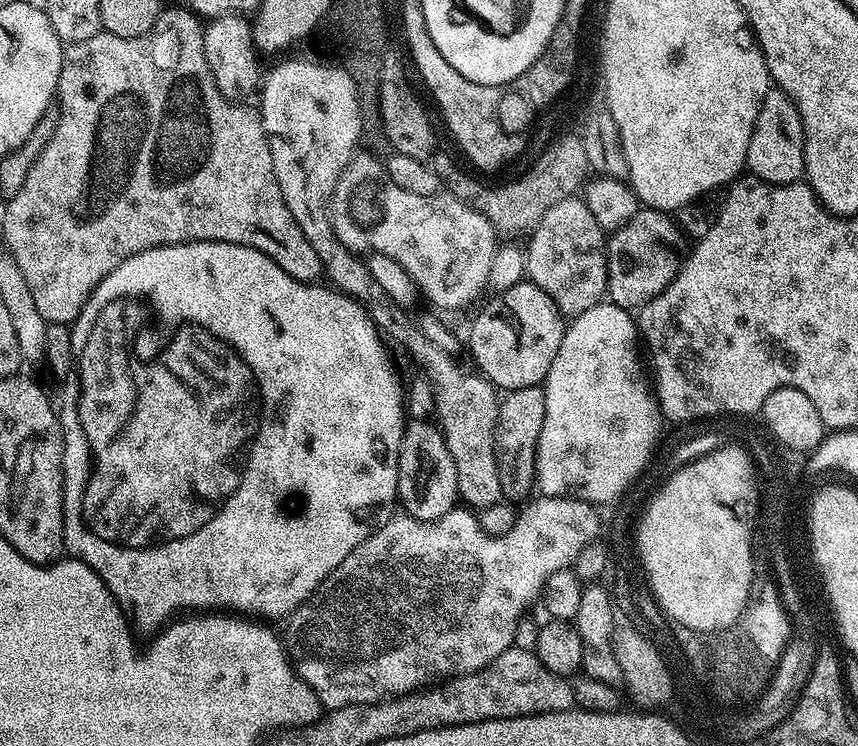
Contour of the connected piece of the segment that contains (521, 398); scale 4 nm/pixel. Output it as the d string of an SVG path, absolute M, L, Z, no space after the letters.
M526 386L522 390L508 392L500 401L500 413L496 418L496 461L505 501L523 501L529 495L527 492L533 491L536 483L536 443L542 434L545 418L543 387Z

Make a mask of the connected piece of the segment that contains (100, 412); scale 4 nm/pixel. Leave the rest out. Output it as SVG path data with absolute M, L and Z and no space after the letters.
M198 240L198 241L195 241L195 242L193 242L193 243L191 243L191 244L167 244L167 246L166 246L166 247L164 247L164 248L151 248L151 249L150 249L150 250L146 250L146 251L145 251L145 252L143 252L143 253L142 253L142 254L134 254L134 258L126 258L126 262L122 262L122 266L118 266L118 267L117 267L117 268L115 268L115 269L114 269L114 270L110 270L110 274L106 274L106 278L102 278L102 282L101 282L101 283L100 283L100 284L99 284L99 285L98 285L98 286L97 286L97 287L96 287L96 289L94 289L94 291L93 291L93 292L92 292L92 297L90 297L90 299L89 299L89 300L87 300L87 301L86 301L86 303L85 303L85 304L84 304L84 308L83 308L83 310L81 310L81 311L80 311L80 313L79 313L79 314L77 314L77 315L76 315L76 319L75 319L75 321L74 321L74 323L73 323L73 324L72 324L72 325L71 325L71 329L72 329L72 363L73 363L73 365L74 365L74 370L73 370L73 371L71 371L71 372L69 372L69 373L68 373L68 375L67 375L67 377L66 377L66 379L65 379L65 380L64 380L64 381L63 381L63 384L64 384L64 383L65 383L65 384L64 384L64 401L62 401L62 402L61 402L61 404L58 404L58 415L59 415L59 417L60 417L60 427L61 427L61 428L63 428L63 429L64 429L64 547L65 547L65 549L67 549L67 551L68 551L68 552L69 552L69 553L71 553L71 555L72 555L72 556L73 556L73 557L75 557L75 559L77 559L77 560L81 560L81 561L82 561L82 562L83 562L83 564L85 564L85 565L86 565L86 566L90 566L90 567L91 567L91 568L93 568L93 569L94 569L94 571L96 571L96 573L97 573L97 574L98 574L98 578L99 578L99 579L100 579L100 580L101 580L101 581L102 581L102 583L103 583L103 584L105 584L105 585L106 585L106 586L107 586L107 587L108 587L108 589L109 589L109 590L110 590L110 594L111 594L111 595L112 595L112 597L113 597L113 598L115 598L115 600L117 600L117 602L118 602L118 603L120 603L120 607L121 607L121 608L123 608L123 609L124 609L124 611L125 611L125 613L127 613L127 615L128 615L128 616L129 616L129 617L130 617L130 620L131 620L131 623L132 623L132 624L133 624L133 625L135 625L135 627L136 627L136 628L137 628L137 629L139 629L139 628L138 628L138 627L140 627L140 628L141 628L141 630L142 630L142 631L144 631L144 632L148 632L148 633L147 633L147 634L152 634L152 633L155 633L155 632L156 632L156 631L157 631L157 629L159 629L159 628L160 628L160 627L161 627L161 625L163 625L163 624L164 624L164 623L165 623L165 621L167 621L167 620L168 620L168 619L169 619L169 617L171 617L171 616L172 616L172 615L173 615L173 613L172 613L172 614L171 614L171 612L172 612L172 611L174 611L174 610L175 610L175 608L188 608L188 609L184 609L184 610L227 610L227 611L228 611L228 612L229 612L229 613L232 613L232 614L251 614L251 615L252 615L252 616L253 616L253 617L256 617L256 618L268 618L268 617L264 617L264 616L281 616L281 618L284 618L284 617L287 617L287 616L288 616L288 615L289 615L289 614L291 614L291 613L293 613L293 612L295 612L295 611L296 611L296 609L297 609L297 608L299 608L299 607L300 607L300 605L301 605L301 604L303 604L303 603L304 603L304 601L305 601L305 600L309 600L309 599L310 599L310 597L311 597L311 596L312 596L312 593L313 593L313 592L315 592L315 590L316 590L316 587L317 587L317 586L318 586L318 585L320 585L320 583L322 583L322 582L323 582L323 580L325 580L325 578L326 578L326 577L328 577L328 576L329 576L329 575L330 575L330 574L331 574L331 572L333 572L333 570L334 570L334 569L335 569L335 568L336 568L336 567L337 567L337 566L339 566L339 564L340 564L340 563L341 563L341 562L343 562L343 561L344 561L344 559L346 559L346 557L348 557L348 556L349 556L349 554L351 554L351 552L352 552L352 551L353 551L353 550L354 550L354 549L356 549L356 547L358 547L358 545L360 545L360 543L361 543L361 542L363 542L363 540L367 540L367 539L368 539L368 537L369 537L369 536L371 536L371 535L372 535L372 533L373 533L373 532L375 532L375 531L376 531L376 529L377 529L377 528L379 528L379 527L380 527L380 525L381 525L381 524L385 524L385 522L386 522L386 521L387 521L387 520L389 520L389 519L390 519L390 517L391 517L391 516L392 516L392 515L393 515L393 512L394 512L394 509L392 509L392 507L394 507L394 506L395 506L395 507L397 507L397 504L398 504L398 497L397 497L397 494L396 494L396 487L397 487L397 486L398 486L398 458L399 458L399 457L400 457L400 447L401 447L401 446L402 446L402 438L403 438L403 437L404 437L404 429L405 429L405 427L406 427L406 392L405 392L405 389L404 389L404 388L403 388L403 387L402 387L402 384L401 384L401 388L400 388L400 380L399 380L399 378L398 378L398 377L396 377L396 372L395 372L395 370L394 370L394 369L392 369L392 360L391 360L391 358L390 358L390 357L388 357L388 352L387 352L387 350L386 350L386 349L384 349L384 344L385 344L385 341L384 341L384 340L383 340L383 339L382 339L382 334L381 334L381 332L380 332L380 331L378 331L378 329L376 329L376 324L375 324L375 323L374 323L374 322L373 322L373 320L371 320L371 318L370 318L370 317L368 317L368 312L367 312L367 310L366 310L366 309L364 309L364 307L363 307L363 306L362 306L362 305L361 305L361 304L360 304L360 303L359 303L359 302L358 302L358 301L356 301L356 300L354 300L354 299L352 299L352 297L351 297L351 296L345 296L345 295L344 295L344 293L342 293L342 292L337 292L337 291L336 291L336 289L335 289L335 288L333 288L333 287L331 287L331 286L325 286L325 285L324 285L324 284L323 284L323 283L320 283L320 282L305 282L305 281L303 281L303 280L295 280L295 279L294 279L294 278L290 278L290 274L286 274L286 270L282 270L282 269L281 269L281 268L279 268L279 266L278 266L278 265L276 265L276 264L275 264L275 262L273 262L273 260L271 260L271 258L269 258L269 257L268 257L268 256L267 256L267 255L266 255L266 254L262 254L262 253L261 253L261 252L259 252L259 251L258 251L258 250L254 250L254 249L253 249L253 248L251 248L251 247L250 247L250 246L242 246L242 245L241 245L241 244L223 244L223 243L222 243L222 242L210 242L210 241L209 241L209 240Z

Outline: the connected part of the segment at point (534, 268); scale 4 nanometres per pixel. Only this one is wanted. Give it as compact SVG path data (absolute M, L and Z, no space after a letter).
M569 198L550 206L527 240L527 279L556 303L561 316L580 316L605 299L608 290L606 233L594 222L594 214L590 214L583 199Z

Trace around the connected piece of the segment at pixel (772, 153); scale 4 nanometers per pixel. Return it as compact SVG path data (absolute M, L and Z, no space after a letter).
M775 86L769 87L758 110L750 146L746 150L746 168L755 179L767 184L794 184L804 174L804 127L802 118L789 96Z

